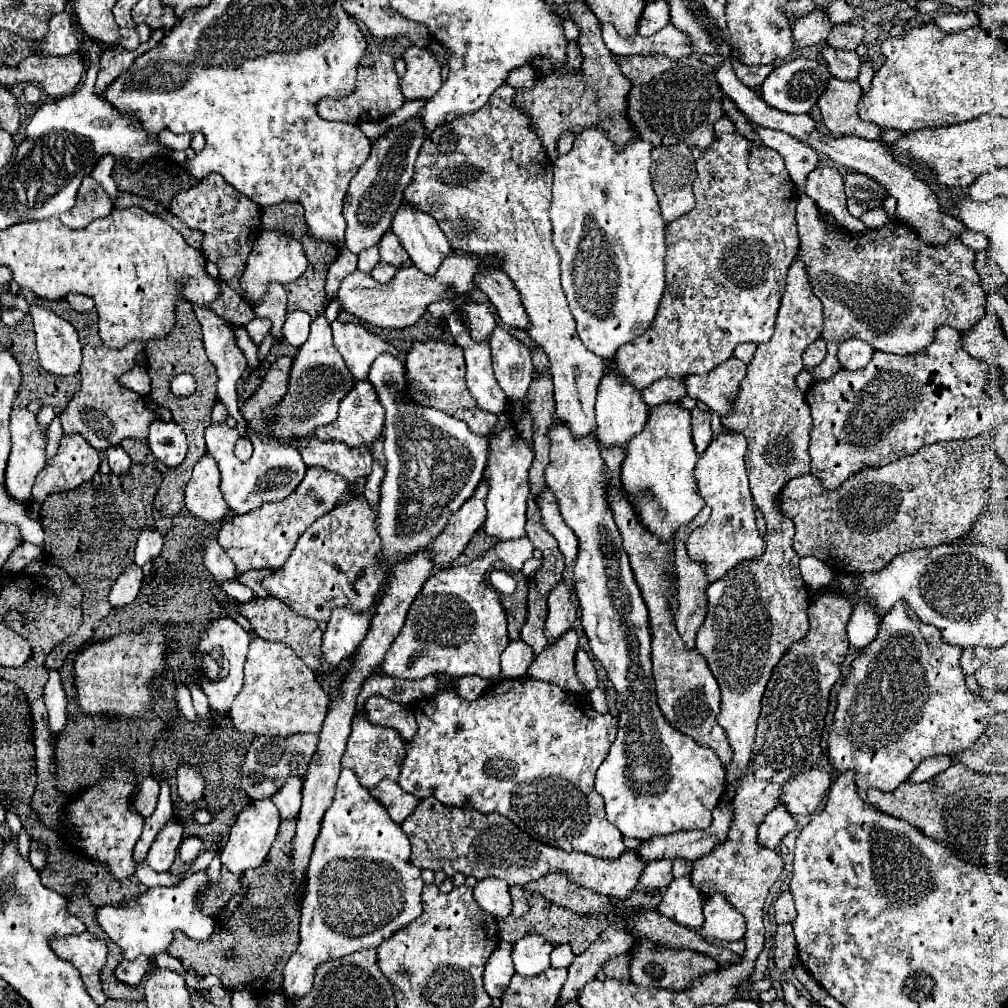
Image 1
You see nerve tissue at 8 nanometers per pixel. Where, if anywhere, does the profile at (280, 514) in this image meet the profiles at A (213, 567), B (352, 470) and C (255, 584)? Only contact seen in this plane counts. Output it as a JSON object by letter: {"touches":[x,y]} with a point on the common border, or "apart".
{"A":{"touches":[228,556]},"B":{"touches":[332,471]},"C":{"touches":[255,569]}}

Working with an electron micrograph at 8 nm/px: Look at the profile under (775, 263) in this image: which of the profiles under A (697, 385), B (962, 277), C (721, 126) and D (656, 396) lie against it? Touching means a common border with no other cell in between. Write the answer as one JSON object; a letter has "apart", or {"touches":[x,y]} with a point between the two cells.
{"A":{"touches":[708,371]},"B":{"touches":[797,226]},"C":{"touches":[724,134]},"D":{"touches":[659,379]}}

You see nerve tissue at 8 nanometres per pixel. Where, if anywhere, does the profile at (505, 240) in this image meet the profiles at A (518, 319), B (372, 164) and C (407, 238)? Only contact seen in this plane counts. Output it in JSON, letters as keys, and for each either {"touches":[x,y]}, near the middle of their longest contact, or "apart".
{"A":{"touches":[519,297]},"B":{"touches":[413,167]},"C":{"touches":[433,219]}}

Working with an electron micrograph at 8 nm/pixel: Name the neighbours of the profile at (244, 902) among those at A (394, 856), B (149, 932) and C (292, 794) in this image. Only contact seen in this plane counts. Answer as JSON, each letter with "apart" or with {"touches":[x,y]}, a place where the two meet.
{"A":{"touches":[299,941]},"B":{"touches":[191,937]},"C":{"touches":[288,817]}}

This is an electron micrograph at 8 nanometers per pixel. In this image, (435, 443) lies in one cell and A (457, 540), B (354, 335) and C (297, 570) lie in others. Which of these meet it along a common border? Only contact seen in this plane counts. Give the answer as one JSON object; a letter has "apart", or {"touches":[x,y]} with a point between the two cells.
{"A":{"touches":[455,511]},"B":{"touches":[377,357]},"C":{"touches":[381,540]}}

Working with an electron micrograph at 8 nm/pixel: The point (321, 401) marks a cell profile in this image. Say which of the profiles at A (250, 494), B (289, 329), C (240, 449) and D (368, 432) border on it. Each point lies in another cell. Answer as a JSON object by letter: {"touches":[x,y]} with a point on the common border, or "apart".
{"A":{"touches":[279,441]},"B":{"touches":[308,334]},"C":"apart","D":{"touches":[338,410]}}

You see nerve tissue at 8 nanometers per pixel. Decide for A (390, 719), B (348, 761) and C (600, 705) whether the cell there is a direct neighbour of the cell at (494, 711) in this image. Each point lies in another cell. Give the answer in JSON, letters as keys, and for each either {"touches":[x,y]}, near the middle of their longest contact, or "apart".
{"A":{"touches":[415,721]},"B":{"touches":[402,761]},"C":{"touches":[593,707]}}

